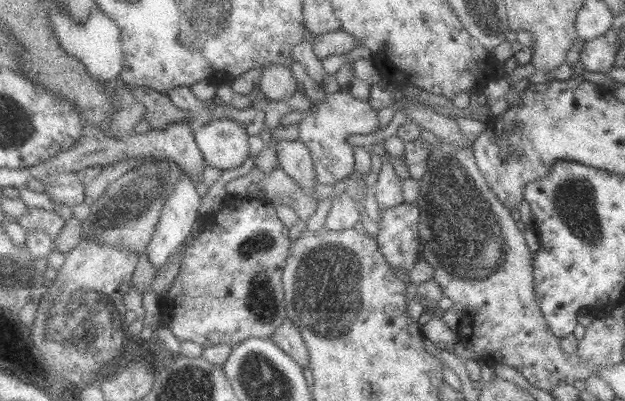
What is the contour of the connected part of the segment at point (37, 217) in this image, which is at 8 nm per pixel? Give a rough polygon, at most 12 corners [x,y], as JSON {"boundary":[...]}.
{"boundary":[[29,207],[18,218],[27,233],[42,231],[55,244],[67,221],[55,210]]}

